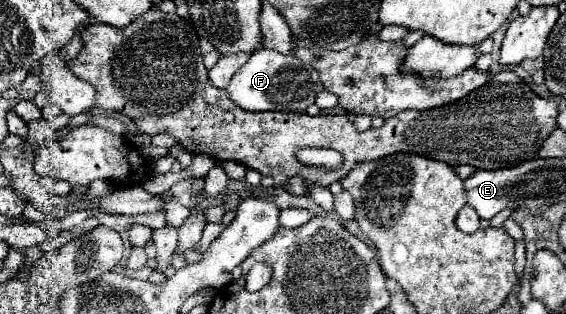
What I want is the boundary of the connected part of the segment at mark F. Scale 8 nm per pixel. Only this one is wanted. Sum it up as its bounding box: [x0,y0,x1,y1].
[227,48,323,112]

